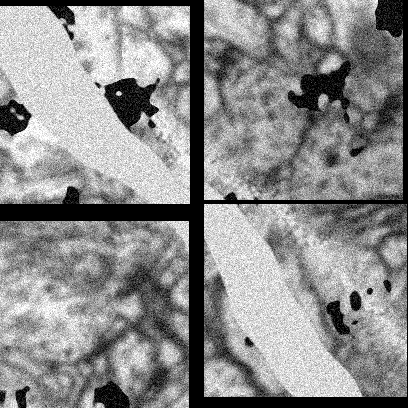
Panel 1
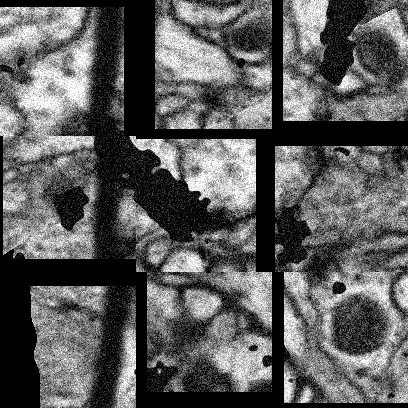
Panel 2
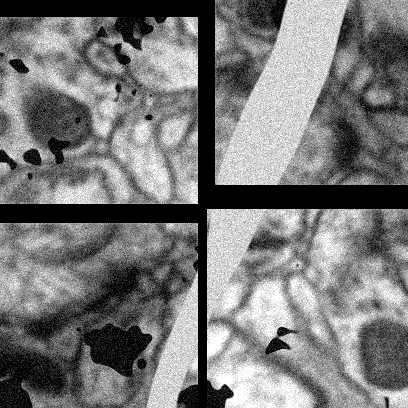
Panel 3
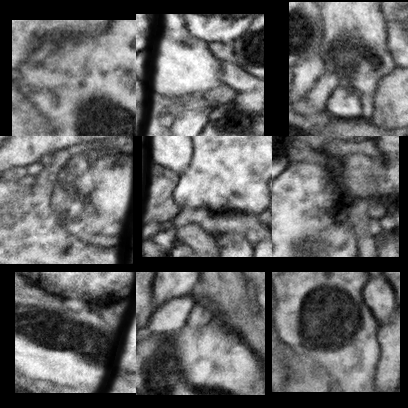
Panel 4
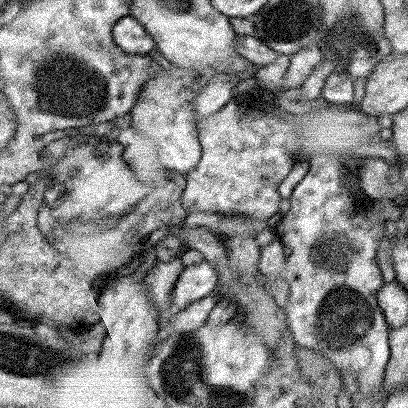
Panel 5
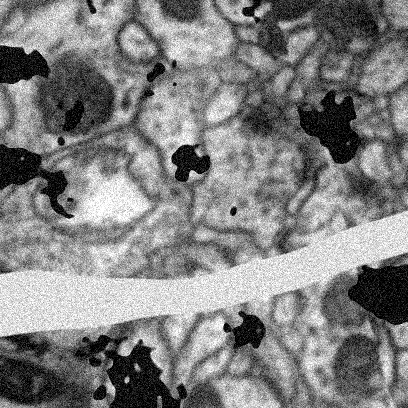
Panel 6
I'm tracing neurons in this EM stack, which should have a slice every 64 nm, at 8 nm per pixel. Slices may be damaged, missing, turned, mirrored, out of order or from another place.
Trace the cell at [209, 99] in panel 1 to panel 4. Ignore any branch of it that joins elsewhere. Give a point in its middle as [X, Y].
[187, 127]

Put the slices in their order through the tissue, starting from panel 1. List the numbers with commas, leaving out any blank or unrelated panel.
1, 2, 3, 4, 5, 6

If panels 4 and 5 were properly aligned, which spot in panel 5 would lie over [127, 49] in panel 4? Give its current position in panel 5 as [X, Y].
[89, 11]

